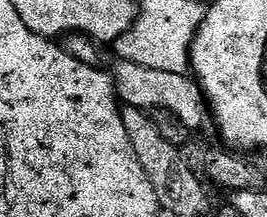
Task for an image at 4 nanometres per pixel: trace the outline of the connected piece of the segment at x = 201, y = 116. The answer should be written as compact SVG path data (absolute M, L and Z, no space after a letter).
M120 62L114 69L116 96L124 106L133 106L139 110L155 112L165 110L174 112L186 128L200 132L210 118L210 111L204 101L204 91L187 73L176 68L161 68L156 64L140 62Z

